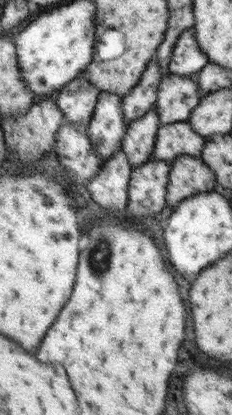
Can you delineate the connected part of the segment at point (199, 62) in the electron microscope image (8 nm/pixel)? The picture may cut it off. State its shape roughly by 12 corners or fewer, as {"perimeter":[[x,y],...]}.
{"perimeter":[[193,27],[180,34],[168,64],[171,73],[195,75],[208,63]]}

